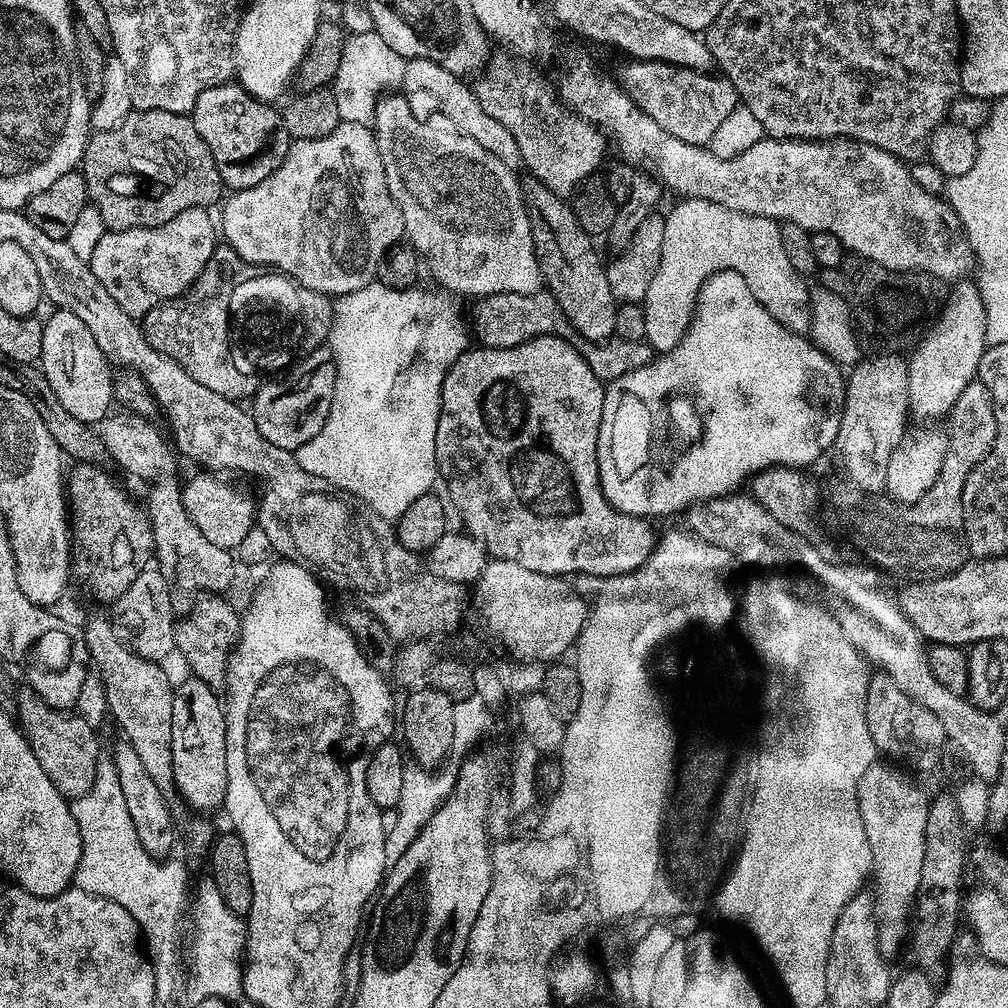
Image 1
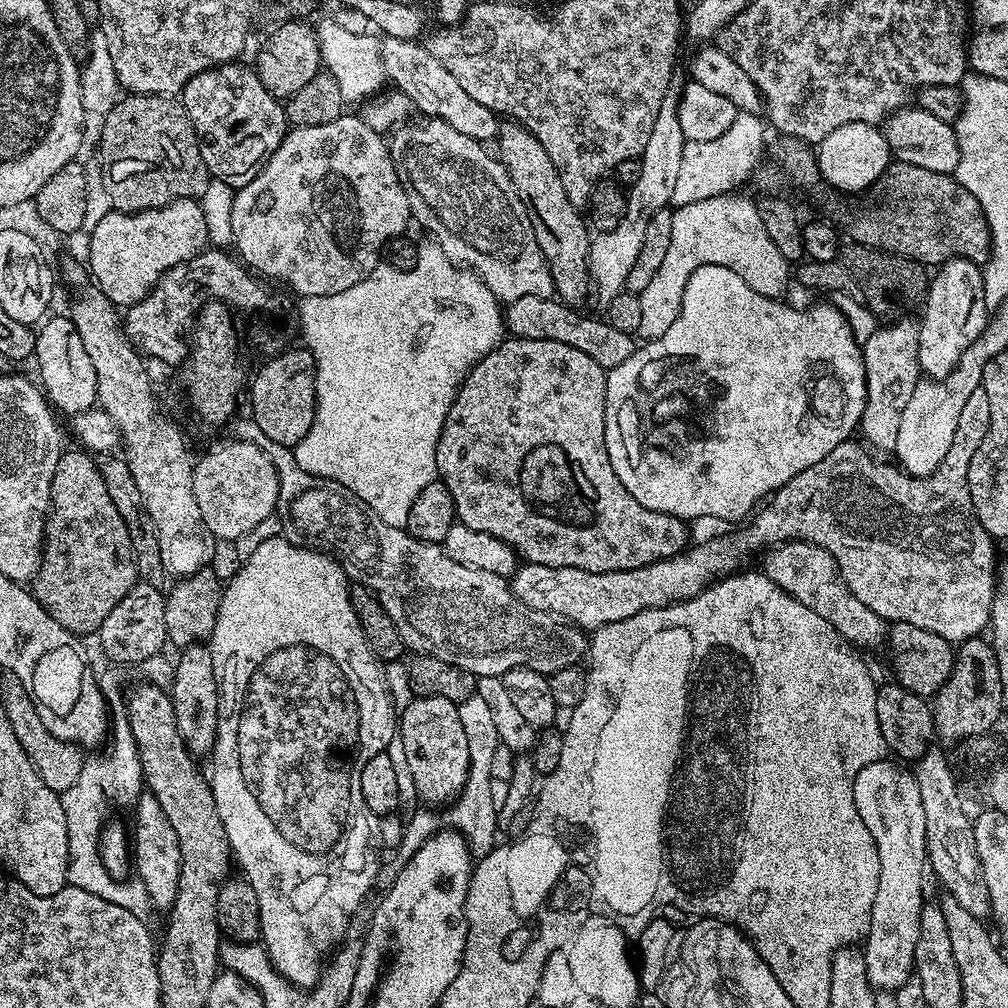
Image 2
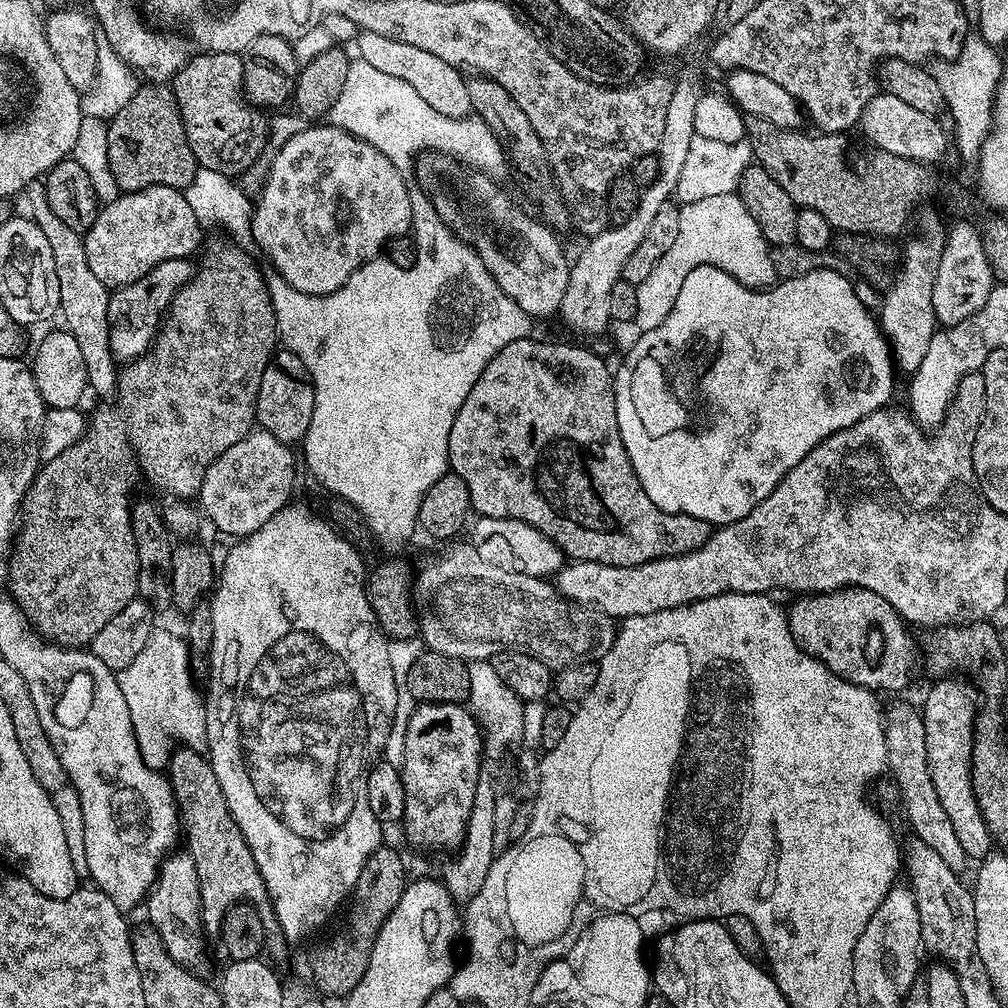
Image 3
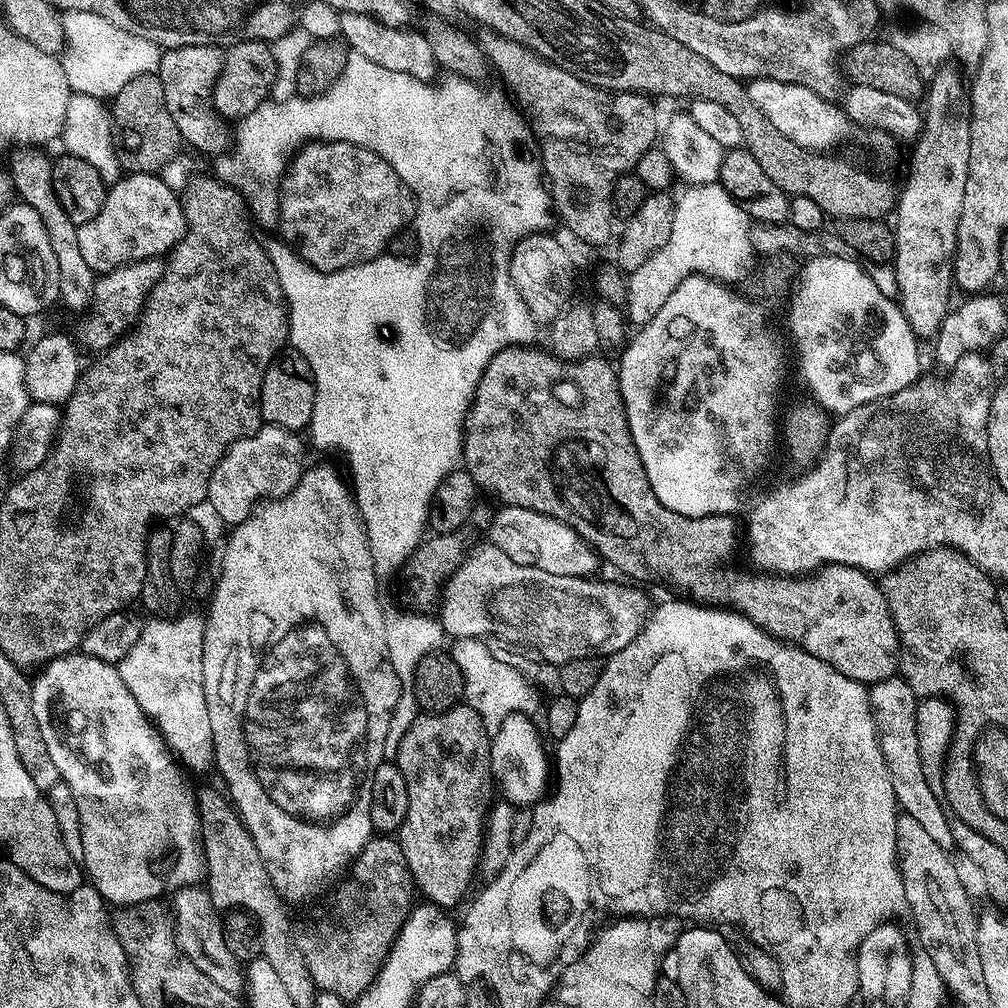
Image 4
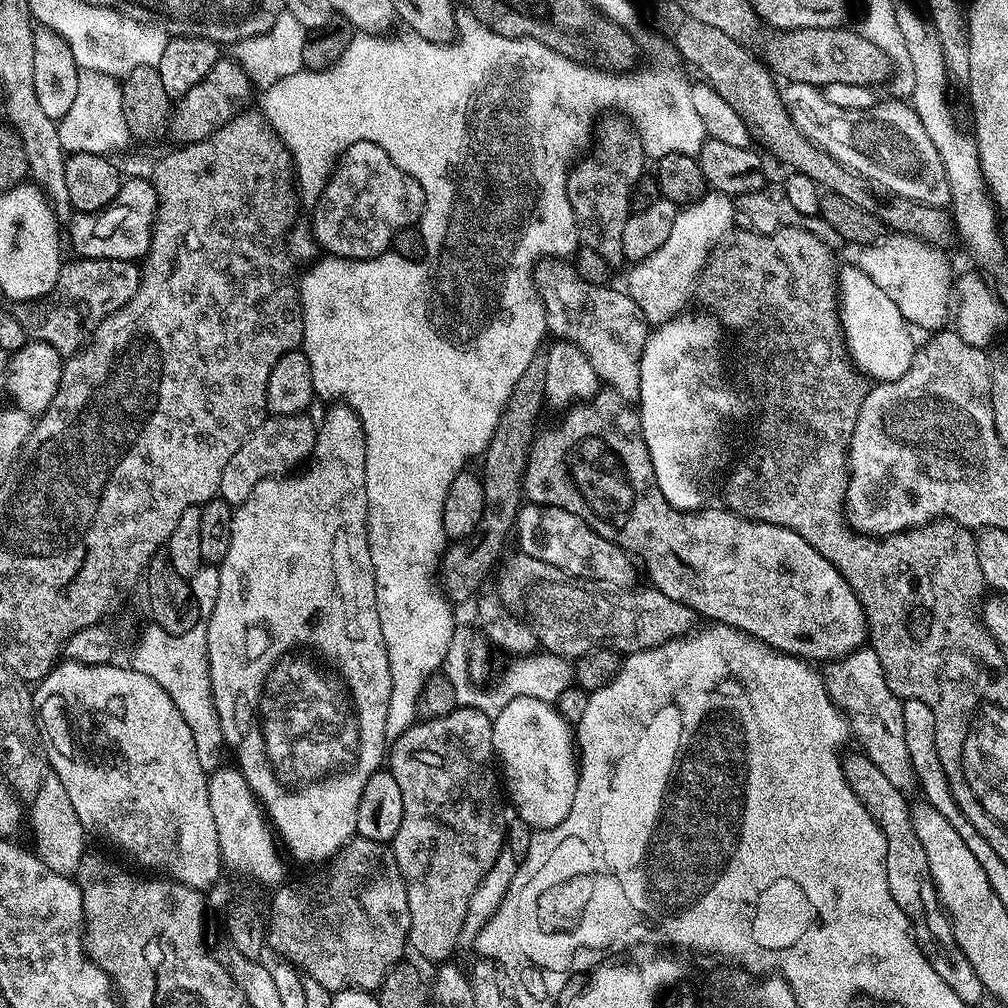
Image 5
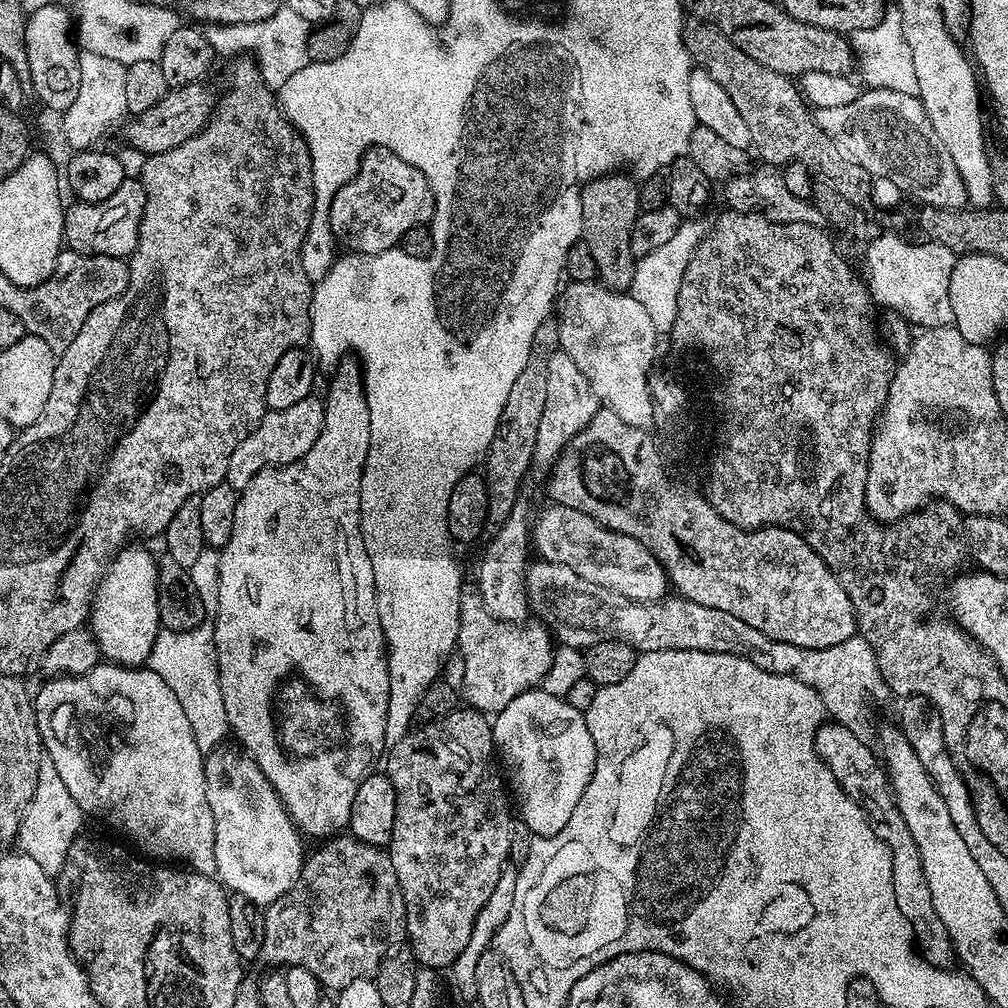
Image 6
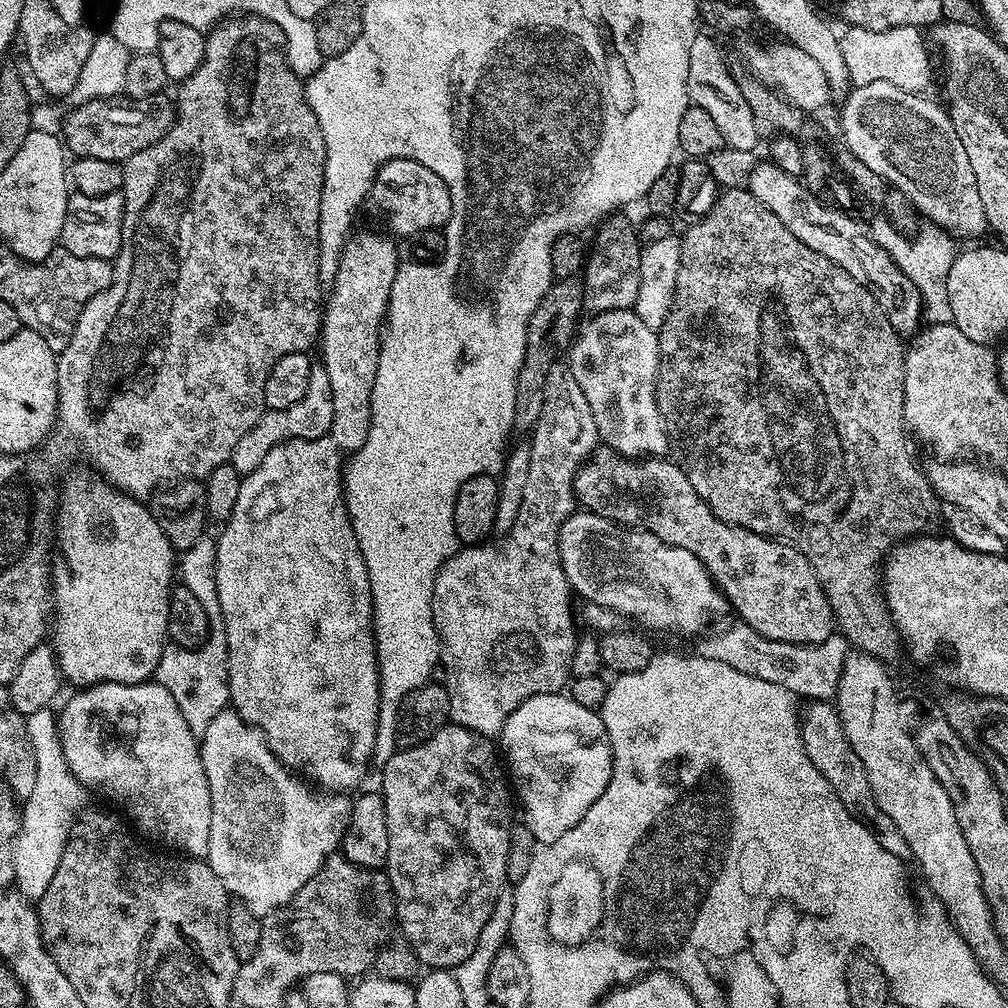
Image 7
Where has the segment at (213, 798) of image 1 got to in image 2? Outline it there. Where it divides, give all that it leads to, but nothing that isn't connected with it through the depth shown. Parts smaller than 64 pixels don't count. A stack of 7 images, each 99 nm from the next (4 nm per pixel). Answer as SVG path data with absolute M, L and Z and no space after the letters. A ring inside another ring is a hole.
M205 643L191 644L179 651L173 665L170 695L175 710L175 721L184 744L195 757L209 755L216 743L218 702L220 701L219 680L213 664L212 649Z

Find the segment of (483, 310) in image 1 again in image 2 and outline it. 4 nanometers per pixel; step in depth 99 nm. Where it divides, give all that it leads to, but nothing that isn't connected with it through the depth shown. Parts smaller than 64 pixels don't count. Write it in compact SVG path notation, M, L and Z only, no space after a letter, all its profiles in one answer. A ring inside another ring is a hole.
M547 296L518 298L503 309L503 314L505 329L515 339L566 342L566 346L574 346L590 354L590 358L594 358L594 362L598 362L598 366L606 370L626 362L626 358L630 358L630 354L634 354L638 347L633 334L622 334L622 330L617 330L607 319L591 320L590 317L583 316L580 310L556 298Z

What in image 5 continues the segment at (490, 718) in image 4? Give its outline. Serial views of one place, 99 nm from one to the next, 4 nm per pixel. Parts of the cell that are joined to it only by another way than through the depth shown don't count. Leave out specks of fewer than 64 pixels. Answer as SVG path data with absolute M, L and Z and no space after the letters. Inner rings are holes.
M457 625L451 634L450 648L447 650L444 673L454 683L455 698L459 707L482 710L488 717L495 719L507 703L515 697L538 698L554 704L563 690L570 688L574 682L574 668L567 657L541 651L530 656L517 657L496 678L486 682L472 682L468 679L468 657L478 661L484 650L481 633L475 625Z

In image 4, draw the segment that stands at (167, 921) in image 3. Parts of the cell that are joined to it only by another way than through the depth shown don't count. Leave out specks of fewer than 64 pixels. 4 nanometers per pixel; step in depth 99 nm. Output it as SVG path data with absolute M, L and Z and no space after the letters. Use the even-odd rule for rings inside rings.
M204 886L181 888L172 898L170 915L174 921L176 944L182 955L194 962L194 966L198 966L198 970L202 970L202 974L206 974L210 982L218 982L218 986L222 986L222 990L227 992L239 993L245 987L246 976L241 961L228 949L224 922L221 913L216 913L217 901L210 898L207 887Z

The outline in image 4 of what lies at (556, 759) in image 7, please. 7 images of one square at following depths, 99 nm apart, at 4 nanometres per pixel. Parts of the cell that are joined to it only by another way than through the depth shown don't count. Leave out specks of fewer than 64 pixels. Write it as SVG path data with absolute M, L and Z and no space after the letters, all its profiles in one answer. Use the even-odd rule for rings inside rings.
M511 713L490 736L492 778L499 795L501 792L504 795L501 797L513 806L535 806L545 799L550 788L550 752L544 749L540 741L541 729L538 724L536 729L534 721L531 715Z

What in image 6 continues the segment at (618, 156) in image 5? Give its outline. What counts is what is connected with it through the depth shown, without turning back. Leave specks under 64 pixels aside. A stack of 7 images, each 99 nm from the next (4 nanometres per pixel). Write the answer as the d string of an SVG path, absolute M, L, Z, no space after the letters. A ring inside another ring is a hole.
M628 174L599 176L580 191L582 198L582 243L590 246L594 254L594 266L599 283L613 290L628 290L632 287L637 257L630 250L630 230L640 217L640 190L637 181Z

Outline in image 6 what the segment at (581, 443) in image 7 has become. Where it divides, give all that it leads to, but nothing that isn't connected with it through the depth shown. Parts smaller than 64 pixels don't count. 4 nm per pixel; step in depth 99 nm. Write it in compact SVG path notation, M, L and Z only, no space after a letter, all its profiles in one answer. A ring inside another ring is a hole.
M562 350L556 352L546 366L546 407L542 409L542 422L538 422L538 442L534 442L533 465L537 469L551 470L564 447L587 426L597 410L598 398L592 392L586 374L578 370L578 362L574 362L574 358ZM464 594L460 597L456 648L464 663L462 696L468 699L465 700L467 707L475 708L477 712L495 714L510 706L518 694L535 689L543 681L552 665L554 637L539 622L528 622L521 626L495 620L485 610L479 595Z

